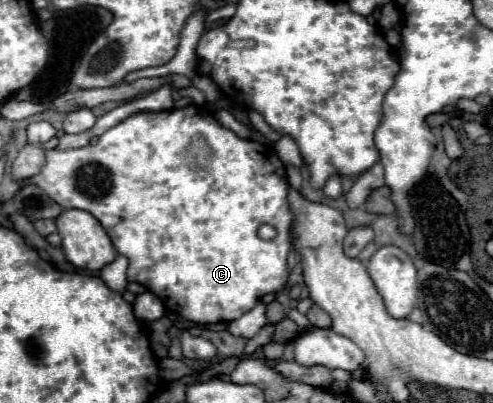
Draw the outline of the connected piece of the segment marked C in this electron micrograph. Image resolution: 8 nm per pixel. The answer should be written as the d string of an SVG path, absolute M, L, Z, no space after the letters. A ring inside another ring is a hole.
M189 105L183 109L169 109L169 111L161 111L161 113L137 113L137 115L131 115L129 119L125 119L123 123L111 127L109 131L105 131L97 139L95 145L85 145L79 149L47 149L45 165L41 167L41 171L35 177L29 179L29 183L37 185L47 197L51 197L63 209L71 209L71 207L83 209L83 211L89 211L95 219L99 219L99 223L105 227L107 235L111 237L115 249L129 259L127 279L153 289L151 293L155 293L165 303L165 307L169 307L171 311L179 313L181 317L185 317L193 323L209 325L209 323L239 319L243 313L253 309L253 305L261 297L281 289L289 279L287 255L291 249L291 241L289 241L291 213L289 213L289 205L287 205L285 167L283 167L279 157L275 163L275 153L271 147L267 147L267 145L259 147L259 143L255 143L255 141L241 139L241 137L233 135L233 131L223 129L215 121L215 117L209 111L205 111L203 107ZM263 223L269 223L277 229L275 239L271 239L271 241L259 239L257 231Z

